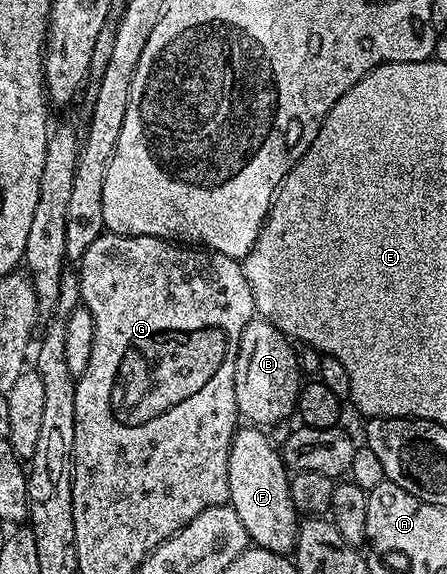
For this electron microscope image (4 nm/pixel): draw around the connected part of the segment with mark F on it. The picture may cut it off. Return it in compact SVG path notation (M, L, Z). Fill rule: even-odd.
M260 427L237 428L230 447L228 504L234 511L238 511L238 519L242 519L242 527L246 527L248 540L253 546L268 549L271 553L288 555L295 550L296 530L298 528L298 514L290 499L290 470L284 463L281 450L277 446L275 449L271 439L264 433L267 432Z

